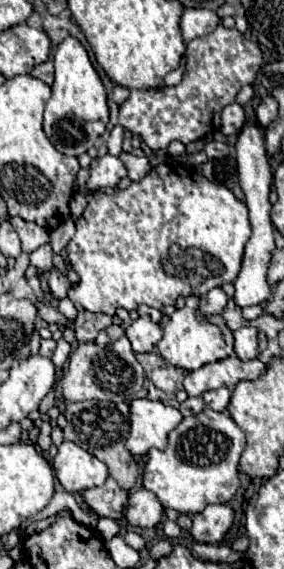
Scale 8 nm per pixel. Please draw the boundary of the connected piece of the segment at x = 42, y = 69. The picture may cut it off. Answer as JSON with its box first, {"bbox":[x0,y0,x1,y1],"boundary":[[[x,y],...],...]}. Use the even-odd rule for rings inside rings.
{"bbox":[30,60,54,86],"boundary":[[[46,60],[46,62],[38,64],[38,66],[34,66],[30,74],[32,74],[32,76],[36,76],[36,78],[40,78],[42,82],[46,82],[48,86],[54,82],[54,66],[52,66],[52,62],[50,62],[50,60]]]}

